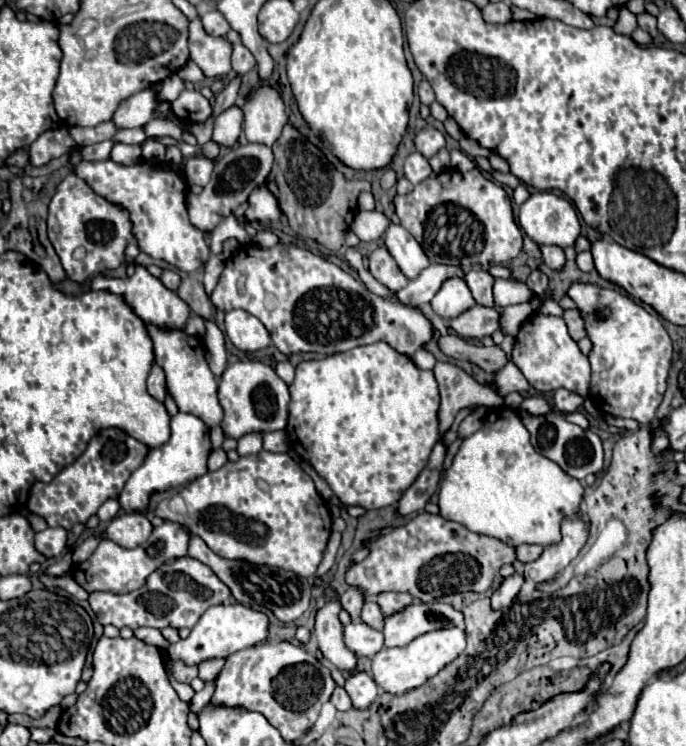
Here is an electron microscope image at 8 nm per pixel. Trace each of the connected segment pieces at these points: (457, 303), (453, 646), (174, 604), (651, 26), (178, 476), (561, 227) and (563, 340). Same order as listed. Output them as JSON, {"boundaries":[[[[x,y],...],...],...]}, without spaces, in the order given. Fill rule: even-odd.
{"boundaries":[[[[450,277],[442,283],[442,287],[438,289],[438,293],[430,301],[430,305],[436,315],[440,315],[442,319],[448,321],[448,319],[464,313],[466,309],[474,307],[476,301],[472,299],[468,285],[460,277]]],[[[458,627],[436,629],[436,631],[430,631],[428,635],[416,637],[406,647],[380,649],[372,659],[372,677],[384,691],[400,695],[412,687],[420,687],[420,683],[424,683],[426,679],[436,675],[436,671],[440,671],[452,659],[456,659],[456,655],[460,655],[464,647],[466,647],[466,635],[462,629]]],[[[180,557],[172,563],[164,563],[154,573],[148,575],[146,583],[132,593],[112,593],[112,591],[96,591],[90,593],[88,603],[98,617],[102,625],[116,625],[116,627],[194,627],[198,619],[204,615],[204,611],[212,605],[220,605],[230,599],[230,589],[212,573],[210,567],[204,563],[192,559],[192,557]]],[[[640,13],[640,15],[638,15],[638,25],[640,25],[644,31],[648,31],[652,37],[658,35],[656,17],[654,17],[654,15],[650,15],[650,13]]],[[[188,413],[174,415],[170,425],[172,425],[170,441],[164,443],[162,447],[150,449],[144,459],[144,465],[140,465],[126,481],[126,485],[118,497],[120,507],[142,509],[148,505],[148,499],[154,491],[166,491],[168,487],[190,483],[192,479],[196,479],[208,471],[208,467],[206,467],[206,459],[210,453],[208,427],[200,419],[196,419],[194,415],[188,415]]],[[[536,191],[532,193],[522,205],[520,205],[520,215],[518,215],[520,227],[524,233],[536,241],[538,245],[558,245],[558,247],[572,247],[574,241],[580,235],[580,221],[574,211],[574,207],[560,195],[550,193],[550,191]]],[[[534,313],[530,315],[514,341],[512,351],[512,363],[522,371],[522,375],[528,379],[528,383],[536,391],[556,391],[560,387],[566,387],[570,391],[588,395],[590,387],[590,361],[580,351],[578,343],[570,337],[566,321],[562,317],[554,315],[542,315]]]]}

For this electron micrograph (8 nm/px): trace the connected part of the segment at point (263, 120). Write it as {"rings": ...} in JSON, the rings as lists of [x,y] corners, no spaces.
{"rings":[[[268,83],[256,85],[242,107],[244,111],[244,135],[250,143],[274,145],[282,127],[288,123],[288,113],[280,91]]]}

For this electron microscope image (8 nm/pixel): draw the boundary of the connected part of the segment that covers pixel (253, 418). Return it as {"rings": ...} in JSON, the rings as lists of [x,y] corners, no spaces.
{"rings":[[[238,361],[234,365],[228,365],[226,371],[220,375],[218,399],[224,409],[222,429],[226,437],[238,439],[252,431],[266,433],[266,431],[276,431],[286,427],[288,403],[290,403],[288,385],[266,363]]]}

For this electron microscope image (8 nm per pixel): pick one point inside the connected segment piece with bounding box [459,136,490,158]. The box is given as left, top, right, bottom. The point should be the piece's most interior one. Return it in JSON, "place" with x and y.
{"place":[470,147]}

